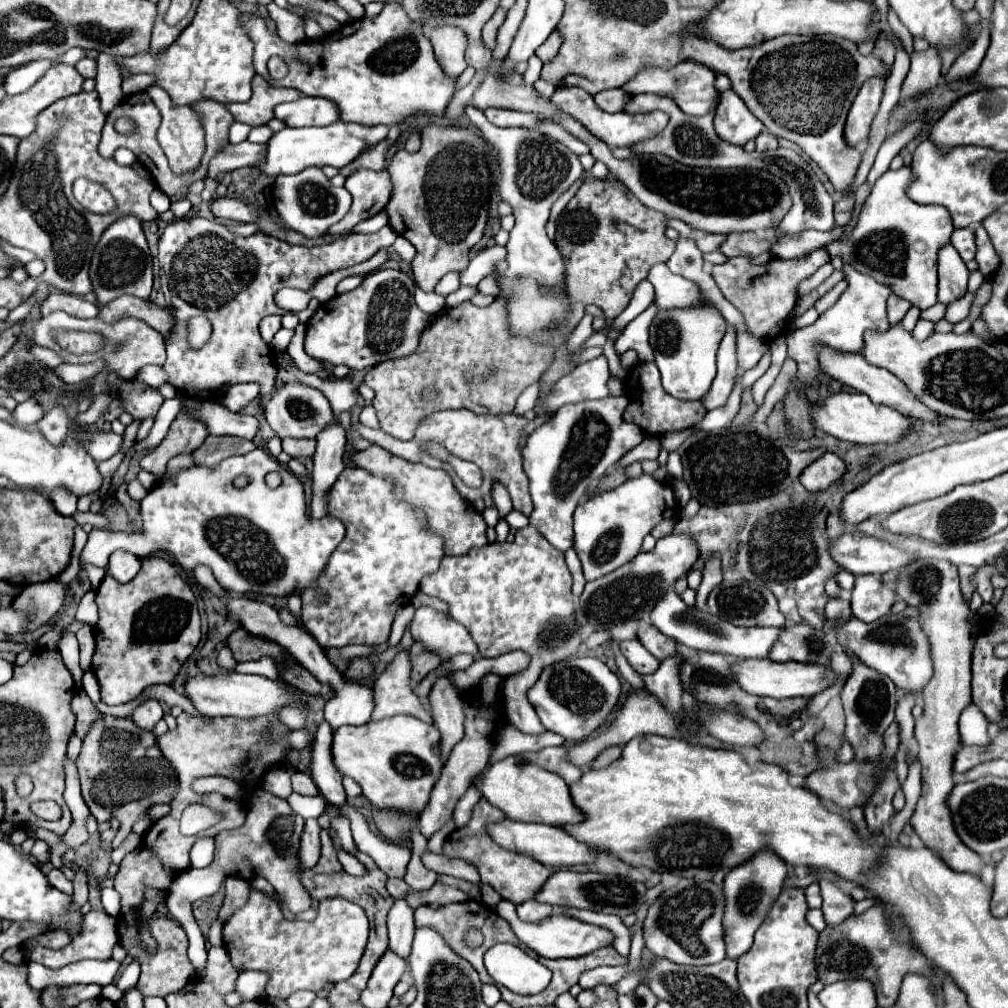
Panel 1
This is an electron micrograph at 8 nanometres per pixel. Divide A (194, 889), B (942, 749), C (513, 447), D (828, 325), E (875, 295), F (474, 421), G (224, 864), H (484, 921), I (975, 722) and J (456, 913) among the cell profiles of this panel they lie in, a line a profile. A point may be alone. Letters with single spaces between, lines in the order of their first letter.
A G
B
C F
D E
H J
I

